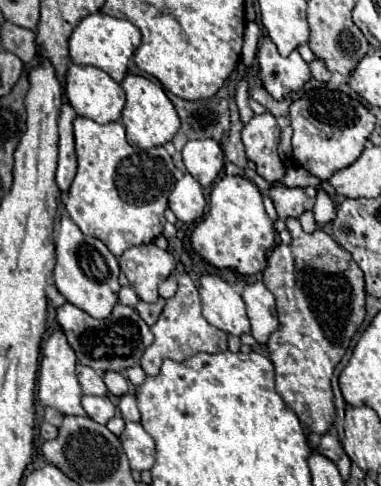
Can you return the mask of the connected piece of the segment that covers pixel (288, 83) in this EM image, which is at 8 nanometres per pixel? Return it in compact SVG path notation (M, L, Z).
M264 35L258 45L256 57L260 63L260 83L274 99L284 99L310 79L308 63L300 57L300 53L292 51L288 57L282 57L268 35Z

